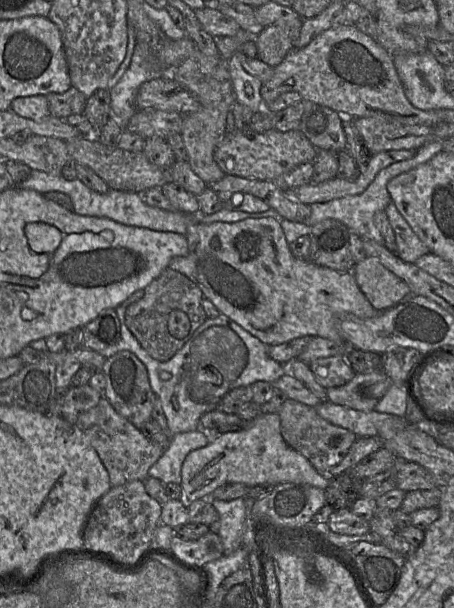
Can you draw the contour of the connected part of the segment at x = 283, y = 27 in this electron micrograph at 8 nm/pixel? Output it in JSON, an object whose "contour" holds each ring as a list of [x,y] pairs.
{"contour":[[[296,18],[265,27],[255,37],[257,58],[272,68],[279,65],[295,48],[303,20],[303,18]]]}

